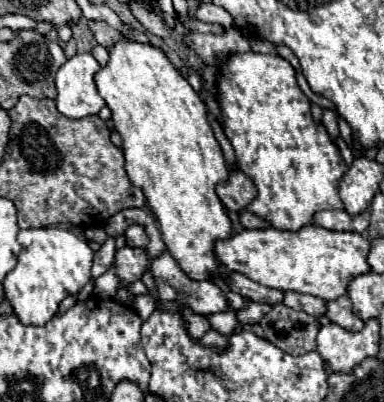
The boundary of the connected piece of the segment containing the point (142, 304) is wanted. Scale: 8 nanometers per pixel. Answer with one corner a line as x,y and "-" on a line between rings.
139,295
133,307
141,319
147,319
153,313
153,297
151,295

